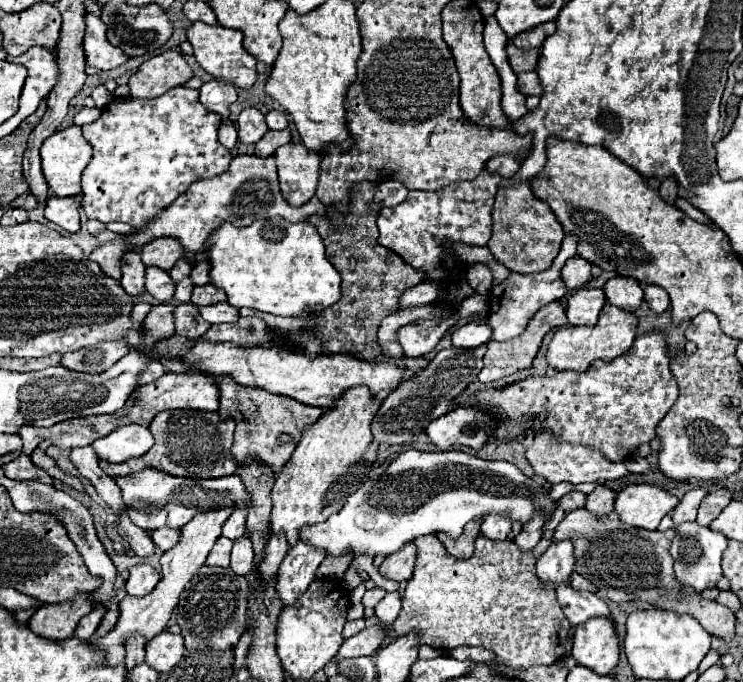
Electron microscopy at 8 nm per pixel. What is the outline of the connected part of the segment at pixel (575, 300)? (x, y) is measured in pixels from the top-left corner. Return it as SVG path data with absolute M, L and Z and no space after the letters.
M581 288L567 298L567 320L573 326L595 326L599 310L605 304L603 290Z

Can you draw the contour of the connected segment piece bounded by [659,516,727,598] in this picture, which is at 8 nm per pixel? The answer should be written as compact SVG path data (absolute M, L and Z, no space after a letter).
M665 516L661 520L661 526L659 526L659 530L667 530L667 528L675 530L675 538L673 538L671 550L669 550L673 560L675 560L675 576L685 586L693 586L693 588L683 588L681 598L685 594L691 594L691 592L701 594L705 588L715 586L719 582L719 578L723 576L723 572L721 572L721 554L727 548L727 538L721 532L715 532L707 526L697 524L697 522L683 522L683 524L675 526L671 516Z

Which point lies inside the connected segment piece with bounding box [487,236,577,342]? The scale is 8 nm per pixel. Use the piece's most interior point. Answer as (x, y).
(514, 302)

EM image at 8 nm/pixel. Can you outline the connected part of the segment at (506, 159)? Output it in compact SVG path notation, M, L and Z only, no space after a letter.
M501 154L501 156L495 156L487 162L487 170L493 172L493 174L499 174L501 178L513 178L515 172L519 170L519 160L515 156L509 156L509 154Z

